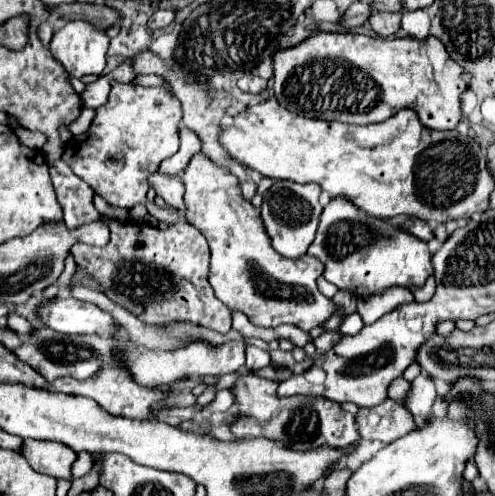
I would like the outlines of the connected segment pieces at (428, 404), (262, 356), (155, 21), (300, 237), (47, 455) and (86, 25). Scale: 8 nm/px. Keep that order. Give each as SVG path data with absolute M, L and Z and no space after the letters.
M419 374L417 382L413 382L411 392L407 394L407 410L413 416L421 416L423 422L429 422L433 418L433 402L435 402L435 380L429 374Z
M247 346L245 348L245 356L247 356L247 370L255 370L255 368L263 368L263 366L269 366L271 358L265 350L259 350L255 346Z
M157 10L157 12L149 18L149 28L153 28L153 30L167 28L173 20L175 20L175 12L169 12L169 10Z
M275 180L273 186L265 192L263 196L263 206L261 206L261 216L267 228L267 234L271 236L273 248L287 256L287 258L299 258L301 254L307 252L309 244L313 242L313 234L319 224L321 216L321 204L319 204L319 194L321 186L317 184L297 184L289 180Z
M25 438L21 444L21 454L33 466L33 470L49 474L53 478L71 480L71 464L77 454L69 446L55 440Z
M77 20L77 22L65 22L65 26L53 34L49 50L65 66L69 76L75 76L75 78L81 78L85 74L97 74L99 76L105 68L105 54L109 48L109 40L111 38L107 36L105 30L97 28L91 22Z

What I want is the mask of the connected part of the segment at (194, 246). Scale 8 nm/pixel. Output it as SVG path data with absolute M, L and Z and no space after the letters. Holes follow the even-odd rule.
M109 218L107 226L111 228L111 242L103 248L93 248L87 244L77 242L71 252L75 262L87 268L101 284L105 286L103 292L135 316L139 316L147 324L165 324L171 320L189 320L201 324L205 328L217 330L227 334L231 330L231 310L215 298L213 288L209 286L209 246L205 236L187 222L177 222L167 230L159 230L147 222L119 222L117 218ZM165 278L171 282L171 288L165 292Z

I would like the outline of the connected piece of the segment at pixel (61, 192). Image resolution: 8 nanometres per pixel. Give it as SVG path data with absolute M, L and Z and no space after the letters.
M63 160L52 163L49 173L57 190L57 198L63 204L65 212L63 222L69 230L77 230L77 226L95 222L99 218L99 212L91 204L93 196L91 186L85 184L81 178L77 178Z

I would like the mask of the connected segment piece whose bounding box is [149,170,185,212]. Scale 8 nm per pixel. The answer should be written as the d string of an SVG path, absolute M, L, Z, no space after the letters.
M157 170L157 172L153 172L149 176L149 184L157 192L157 196L161 196L169 206L173 206L173 208L177 208L181 212L185 210L183 180L179 176L167 176L167 174L161 174Z

